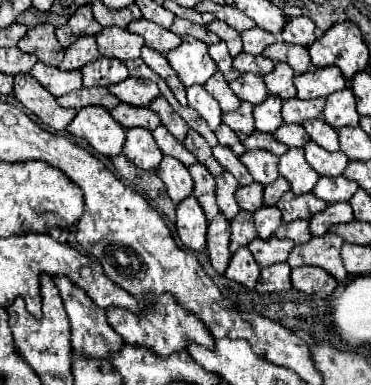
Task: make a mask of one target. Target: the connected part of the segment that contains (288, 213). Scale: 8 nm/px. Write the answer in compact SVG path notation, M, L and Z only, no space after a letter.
M290 190L278 200L276 206L282 212L282 220L288 224L288 222L300 220L300 218L310 220L316 212L324 210L328 206L328 202L322 202L312 192L308 192L308 194L292 194L292 190Z

